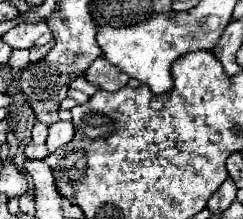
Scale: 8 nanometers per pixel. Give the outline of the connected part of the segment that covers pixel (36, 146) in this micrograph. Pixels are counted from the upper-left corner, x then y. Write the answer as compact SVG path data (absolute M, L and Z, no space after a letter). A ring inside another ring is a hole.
M36 123L32 129L32 143L26 149L26 157L28 159L46 159L50 155L50 151L46 149L46 135L48 135L48 127L44 123Z

